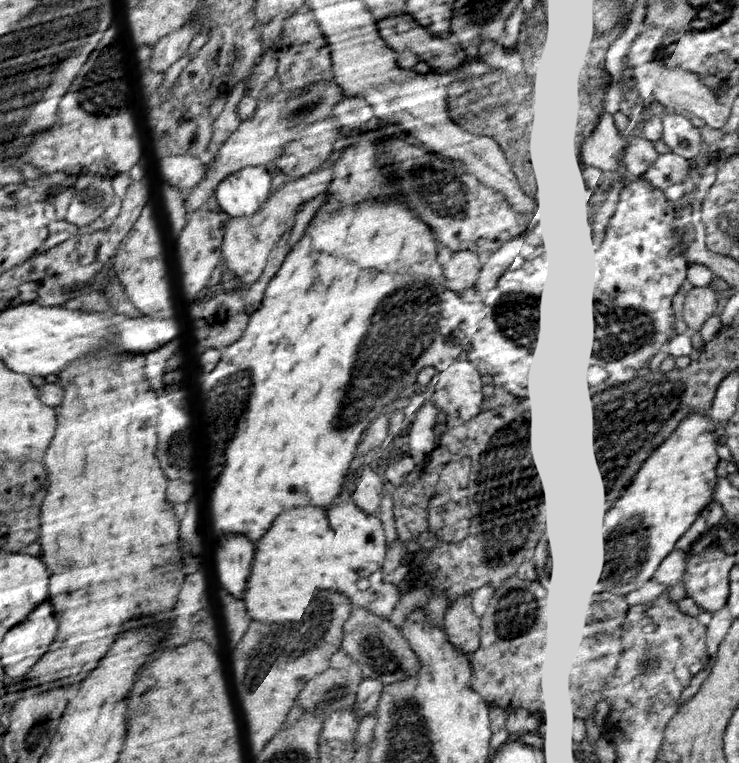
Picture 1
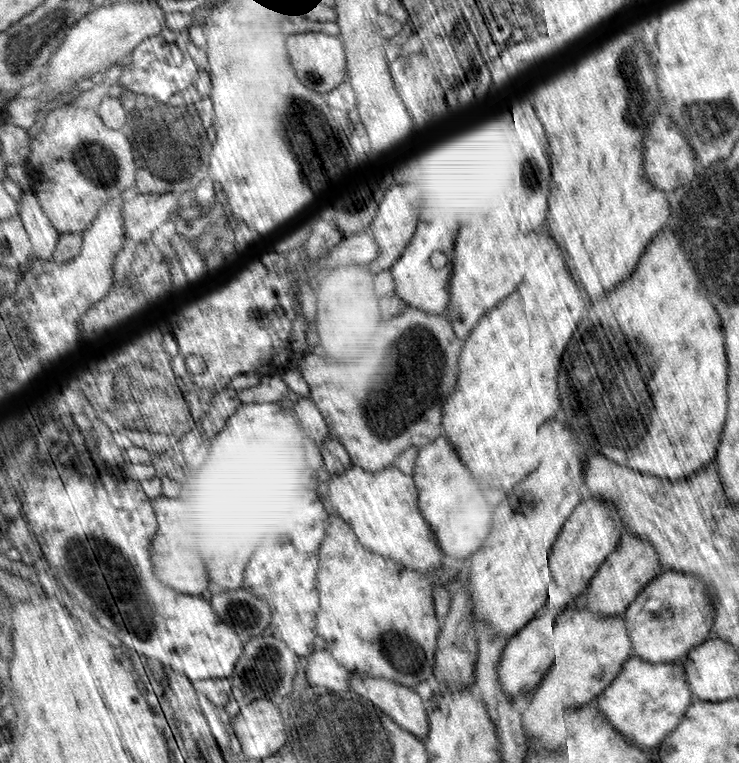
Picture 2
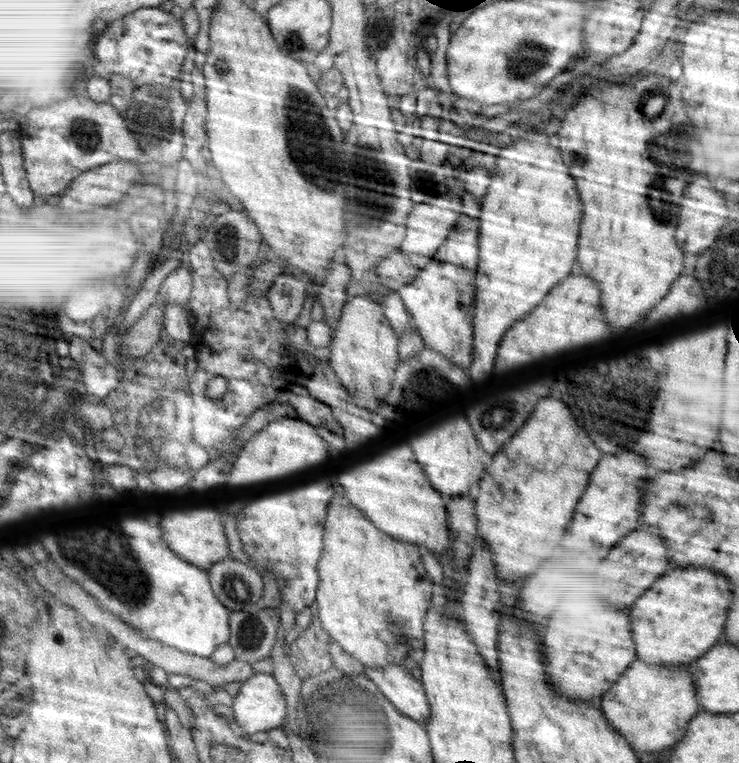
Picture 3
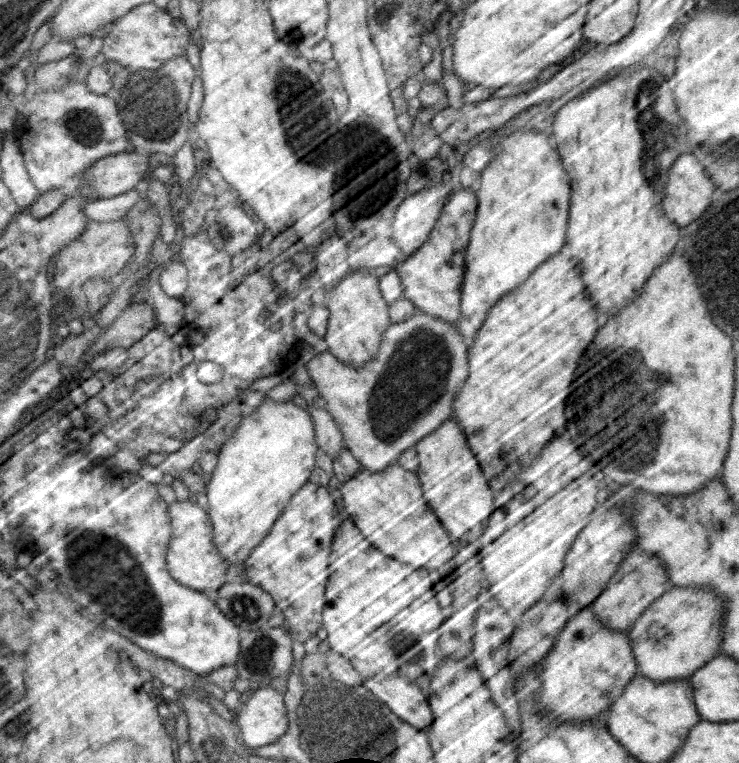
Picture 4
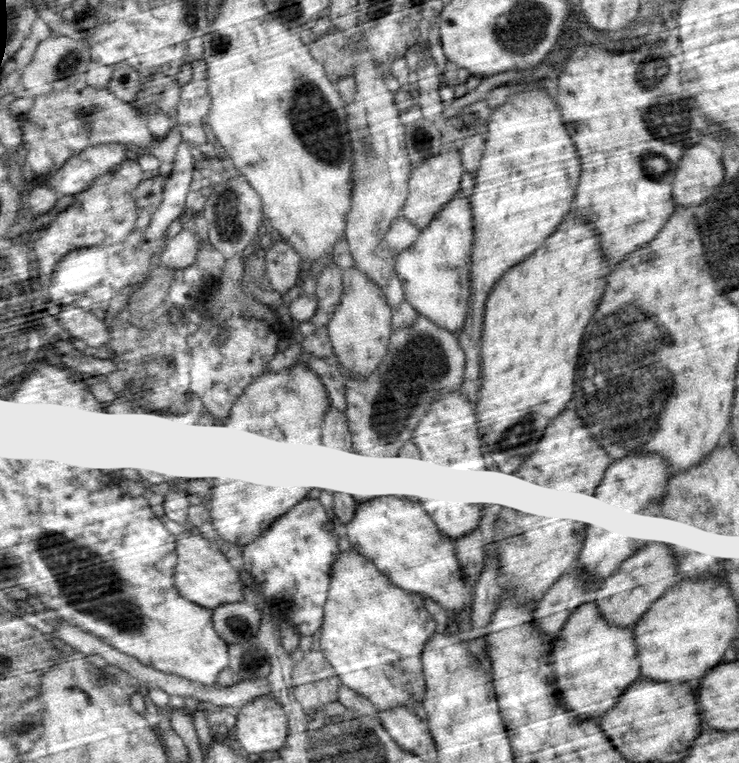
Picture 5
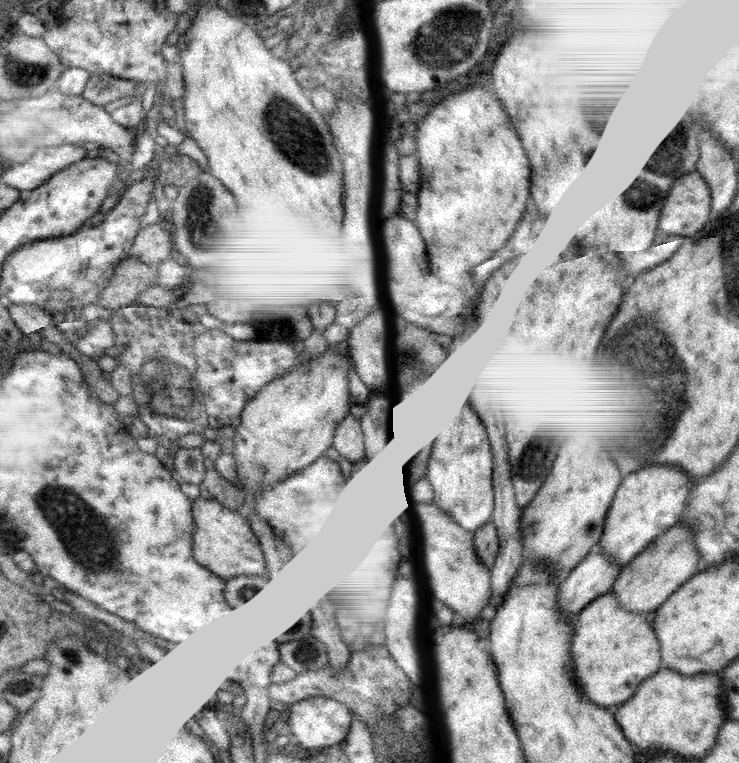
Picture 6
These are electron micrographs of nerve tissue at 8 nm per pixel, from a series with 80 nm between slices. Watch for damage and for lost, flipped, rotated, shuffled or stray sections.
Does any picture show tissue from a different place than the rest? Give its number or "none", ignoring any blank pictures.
1

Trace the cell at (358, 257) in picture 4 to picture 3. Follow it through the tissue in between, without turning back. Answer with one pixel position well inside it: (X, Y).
(397, 270)

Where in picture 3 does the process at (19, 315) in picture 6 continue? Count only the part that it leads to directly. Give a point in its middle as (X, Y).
(99, 378)

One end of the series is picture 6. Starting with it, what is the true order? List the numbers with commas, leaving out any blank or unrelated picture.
6, 5, 3, 4, 2

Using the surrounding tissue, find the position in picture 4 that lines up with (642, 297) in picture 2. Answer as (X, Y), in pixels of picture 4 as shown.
(651, 328)

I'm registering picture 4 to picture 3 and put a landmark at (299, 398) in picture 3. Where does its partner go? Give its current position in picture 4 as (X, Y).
(293, 378)

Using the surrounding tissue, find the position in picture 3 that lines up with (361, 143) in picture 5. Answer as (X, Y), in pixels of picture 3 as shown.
(361, 179)

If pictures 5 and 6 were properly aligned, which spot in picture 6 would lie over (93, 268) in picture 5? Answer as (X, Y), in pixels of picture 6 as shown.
(51, 260)

